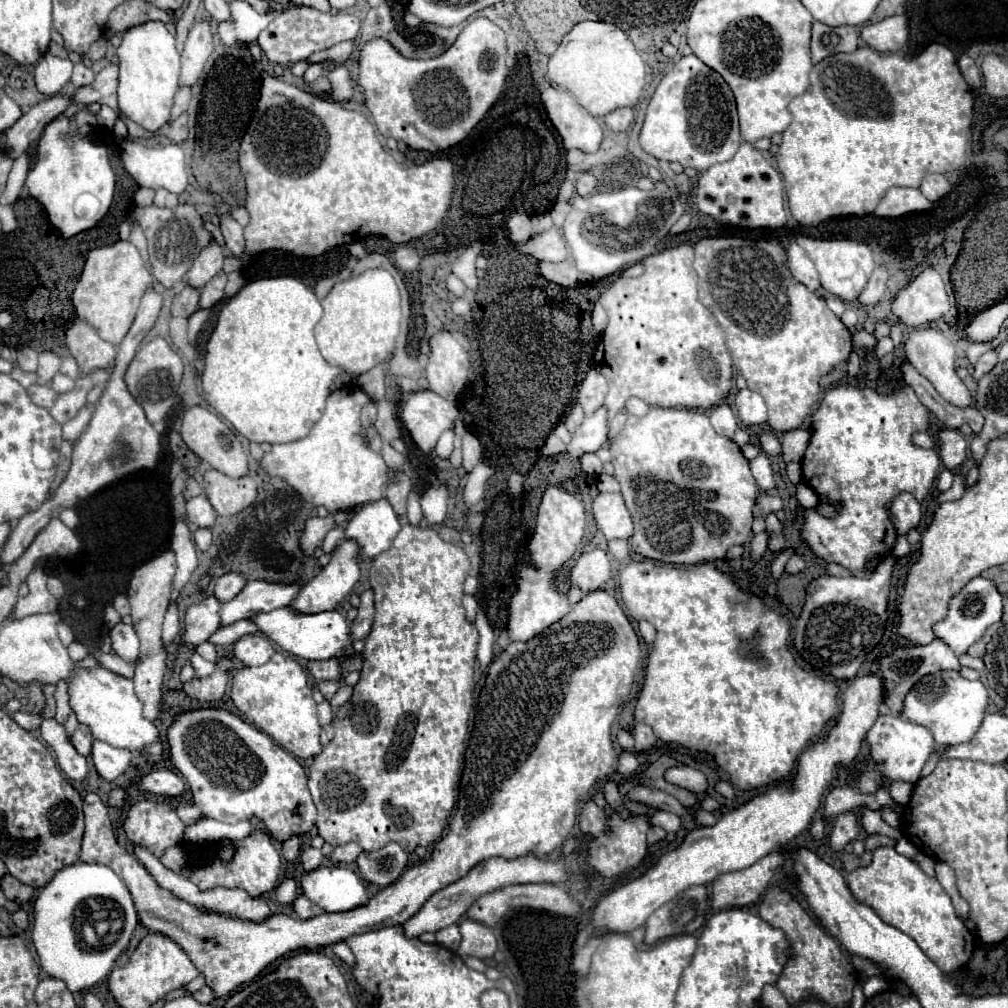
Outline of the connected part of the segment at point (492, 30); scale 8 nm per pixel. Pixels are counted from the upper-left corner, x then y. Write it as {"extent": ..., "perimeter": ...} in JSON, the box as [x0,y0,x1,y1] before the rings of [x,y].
{"extent":[357,18,507,154],"perimeter":[[[475,18],[445,54],[431,60],[405,58],[385,38],[369,40],[359,54],[357,82],[363,86],[365,106],[383,136],[435,154],[459,144],[495,104],[507,78],[505,56],[503,30],[487,18]]]}

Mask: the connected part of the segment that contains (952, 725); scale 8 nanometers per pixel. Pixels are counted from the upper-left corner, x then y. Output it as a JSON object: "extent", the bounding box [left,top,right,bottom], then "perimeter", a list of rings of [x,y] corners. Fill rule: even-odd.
{"extent":[901,672,989,746],"perimeter":[[[935,672],[923,676],[905,696],[901,716],[913,724],[925,726],[931,730],[939,746],[955,746],[971,740],[985,716],[989,696],[985,686],[975,680],[965,680],[959,672]]]}

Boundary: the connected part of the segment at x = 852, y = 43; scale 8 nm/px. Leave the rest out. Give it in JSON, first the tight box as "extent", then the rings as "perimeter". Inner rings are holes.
{"extent":[811,22,859,64],"perimeter":[[[821,22],[813,24],[811,54],[815,64],[837,52],[853,52],[857,50],[857,46],[859,46],[859,32],[855,30],[855,26],[829,28]]]}

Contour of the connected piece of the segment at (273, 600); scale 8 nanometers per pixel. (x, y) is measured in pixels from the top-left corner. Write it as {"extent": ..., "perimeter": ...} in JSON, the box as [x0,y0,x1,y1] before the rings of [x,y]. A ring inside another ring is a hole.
{"extent":[219,582,299,626],"perimeter":[[[247,582],[247,586],[229,602],[221,604],[219,626],[231,626],[239,620],[253,618],[259,612],[271,612],[283,606],[289,606],[299,592],[299,584],[281,586],[267,582]]]}

